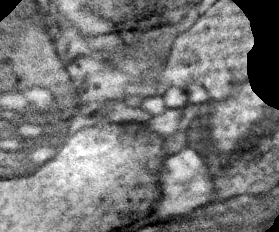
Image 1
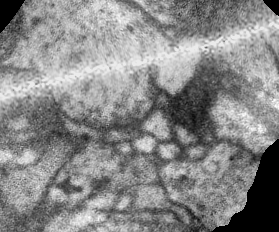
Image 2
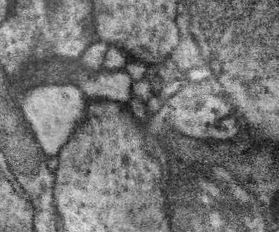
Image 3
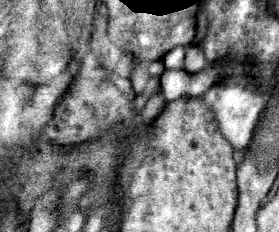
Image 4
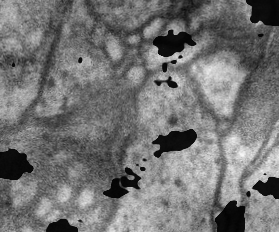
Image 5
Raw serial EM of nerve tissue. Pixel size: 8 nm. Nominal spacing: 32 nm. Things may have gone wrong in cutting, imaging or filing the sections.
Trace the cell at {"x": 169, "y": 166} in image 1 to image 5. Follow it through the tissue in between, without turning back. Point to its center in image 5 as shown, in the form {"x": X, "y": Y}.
{"x": 222, "y": 75}

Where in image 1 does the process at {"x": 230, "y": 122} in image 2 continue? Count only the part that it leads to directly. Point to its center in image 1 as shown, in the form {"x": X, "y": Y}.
{"x": 252, "y": 135}

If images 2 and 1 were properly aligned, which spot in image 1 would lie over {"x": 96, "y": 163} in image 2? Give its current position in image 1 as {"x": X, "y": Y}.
{"x": 107, "y": 84}

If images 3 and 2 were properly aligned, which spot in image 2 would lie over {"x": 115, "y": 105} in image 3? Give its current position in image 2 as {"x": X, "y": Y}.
{"x": 148, "y": 113}

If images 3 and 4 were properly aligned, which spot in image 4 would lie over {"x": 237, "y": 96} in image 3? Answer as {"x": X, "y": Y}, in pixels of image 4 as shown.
{"x": 46, "y": 97}

